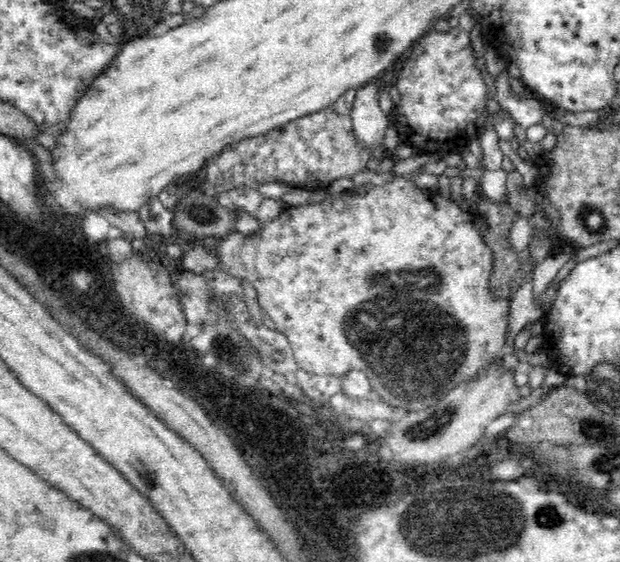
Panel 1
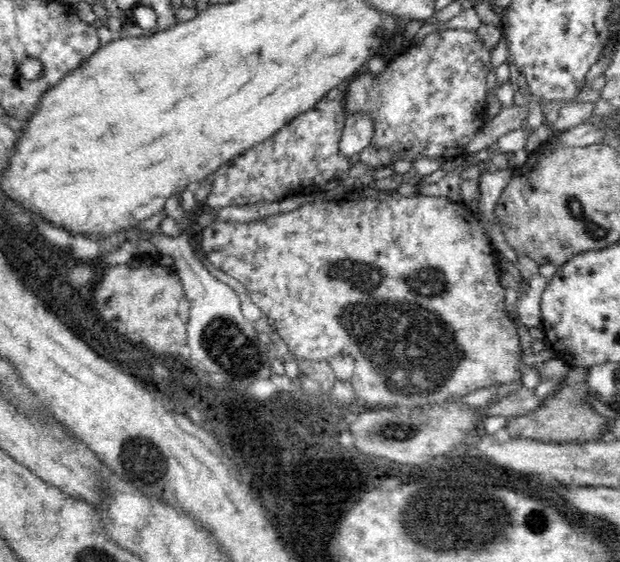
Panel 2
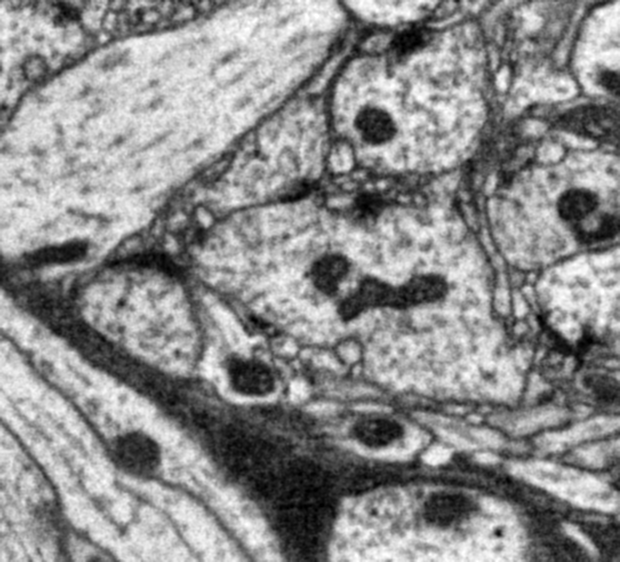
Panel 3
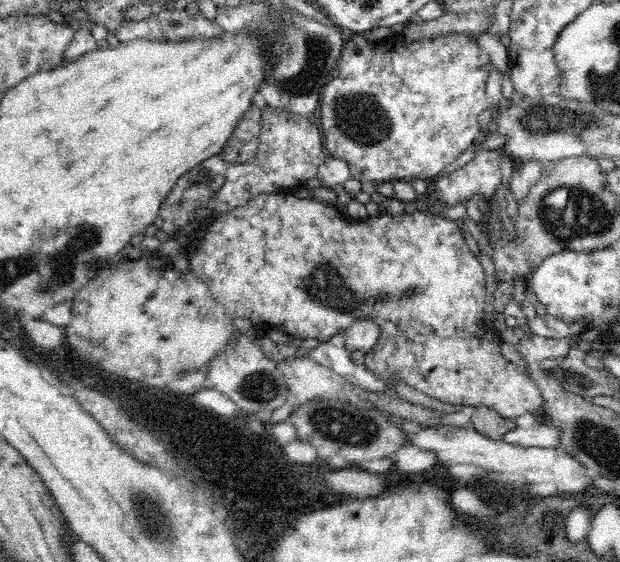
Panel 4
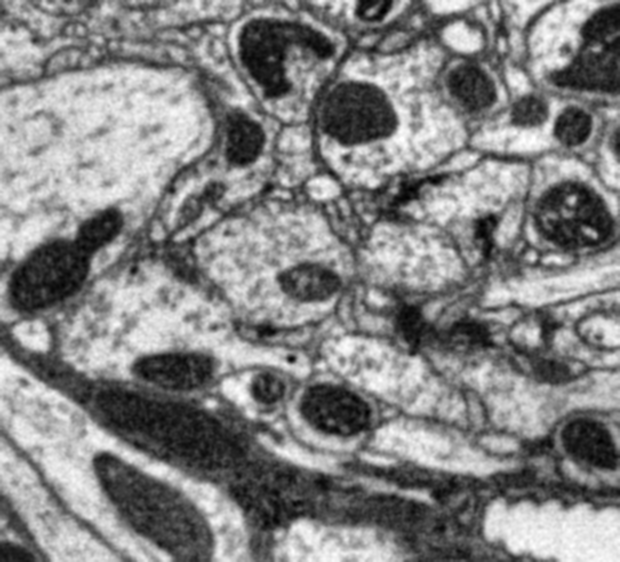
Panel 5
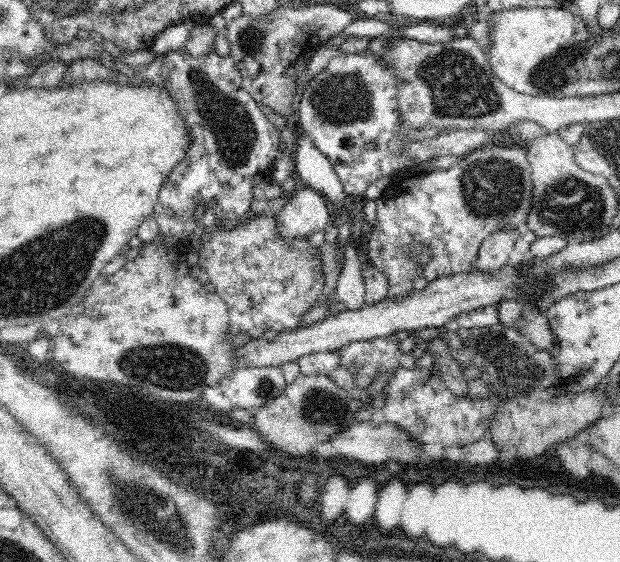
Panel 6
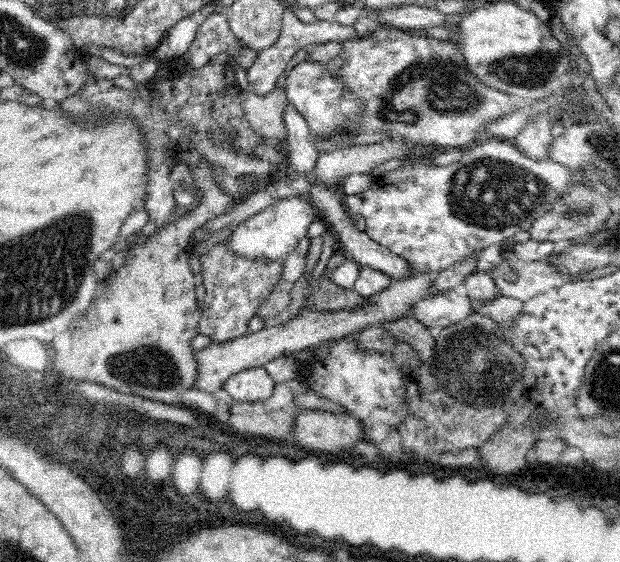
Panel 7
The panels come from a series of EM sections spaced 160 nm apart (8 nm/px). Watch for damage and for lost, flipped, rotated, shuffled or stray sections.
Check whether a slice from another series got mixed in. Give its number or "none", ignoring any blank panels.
none

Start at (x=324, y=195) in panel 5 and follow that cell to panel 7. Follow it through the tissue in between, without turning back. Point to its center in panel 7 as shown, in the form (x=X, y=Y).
(x=274, y=234)

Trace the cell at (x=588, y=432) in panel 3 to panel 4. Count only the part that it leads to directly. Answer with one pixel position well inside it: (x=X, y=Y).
(x=544, y=434)

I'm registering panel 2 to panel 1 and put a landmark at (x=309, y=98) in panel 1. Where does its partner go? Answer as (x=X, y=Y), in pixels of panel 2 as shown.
(x=309, y=96)

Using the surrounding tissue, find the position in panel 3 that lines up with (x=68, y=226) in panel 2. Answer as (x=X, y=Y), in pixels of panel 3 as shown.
(x=60, y=232)

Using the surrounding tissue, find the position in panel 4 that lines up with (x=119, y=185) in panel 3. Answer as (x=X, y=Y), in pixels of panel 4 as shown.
(x=114, y=184)

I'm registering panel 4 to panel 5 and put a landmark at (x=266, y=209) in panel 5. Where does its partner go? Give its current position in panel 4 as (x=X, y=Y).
(x=268, y=208)

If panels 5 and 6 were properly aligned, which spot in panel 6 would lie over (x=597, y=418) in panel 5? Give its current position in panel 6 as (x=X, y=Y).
(x=602, y=423)

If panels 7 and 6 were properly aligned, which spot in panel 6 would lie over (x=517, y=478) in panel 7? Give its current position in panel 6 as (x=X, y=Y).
(x=515, y=475)

